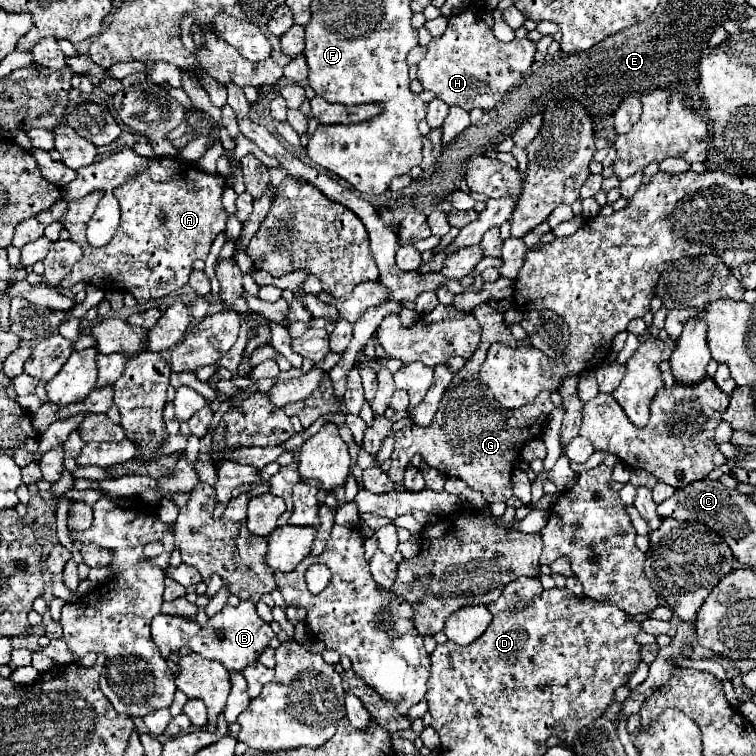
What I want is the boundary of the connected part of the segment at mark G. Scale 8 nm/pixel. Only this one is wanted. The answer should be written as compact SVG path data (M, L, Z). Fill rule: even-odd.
M487 302L473 308L473 316L481 326L481 342L475 350L475 354L467 360L467 364L453 376L449 388L445 390L439 410L435 412L429 426L409 426L395 434L395 448L393 448L393 464L387 476L399 484L403 482L405 464L411 462L413 454L421 454L425 462L445 476L455 476L467 482L469 488L479 490L483 498L493 502L509 502L513 498L511 492L511 474L521 458L521 448L531 438L537 438L543 434L547 416L553 410L551 392L543 390L533 402L517 408L517 410L505 410L501 408L493 396L489 396L489 390L479 382L477 372L485 360L485 352L493 342L501 344L517 344L511 330L507 328L503 314L491 308Z

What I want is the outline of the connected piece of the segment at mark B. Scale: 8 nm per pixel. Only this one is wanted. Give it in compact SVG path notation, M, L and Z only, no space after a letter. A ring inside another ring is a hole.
M239 602L237 608L225 606L219 614L207 618L207 626L199 626L195 618L185 616L171 616L171 614L157 614L151 622L151 636L157 644L161 656L169 656L171 652L179 650L181 646L187 646L189 650L221 662L229 672L243 672L247 666L257 664L259 654L269 646L275 632L271 626L259 618L253 602ZM221 632L223 636L219 636Z

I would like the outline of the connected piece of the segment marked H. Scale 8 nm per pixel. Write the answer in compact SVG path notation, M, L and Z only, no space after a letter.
M469 4L449 16L445 34L427 44L427 54L418 64L417 77L423 88L431 90L445 104L461 106L467 112L473 108L481 108L483 112L495 110L499 100L507 98L507 88L513 88L535 62L537 44L533 40L515 38L511 42L499 42L481 14L481 6Z

